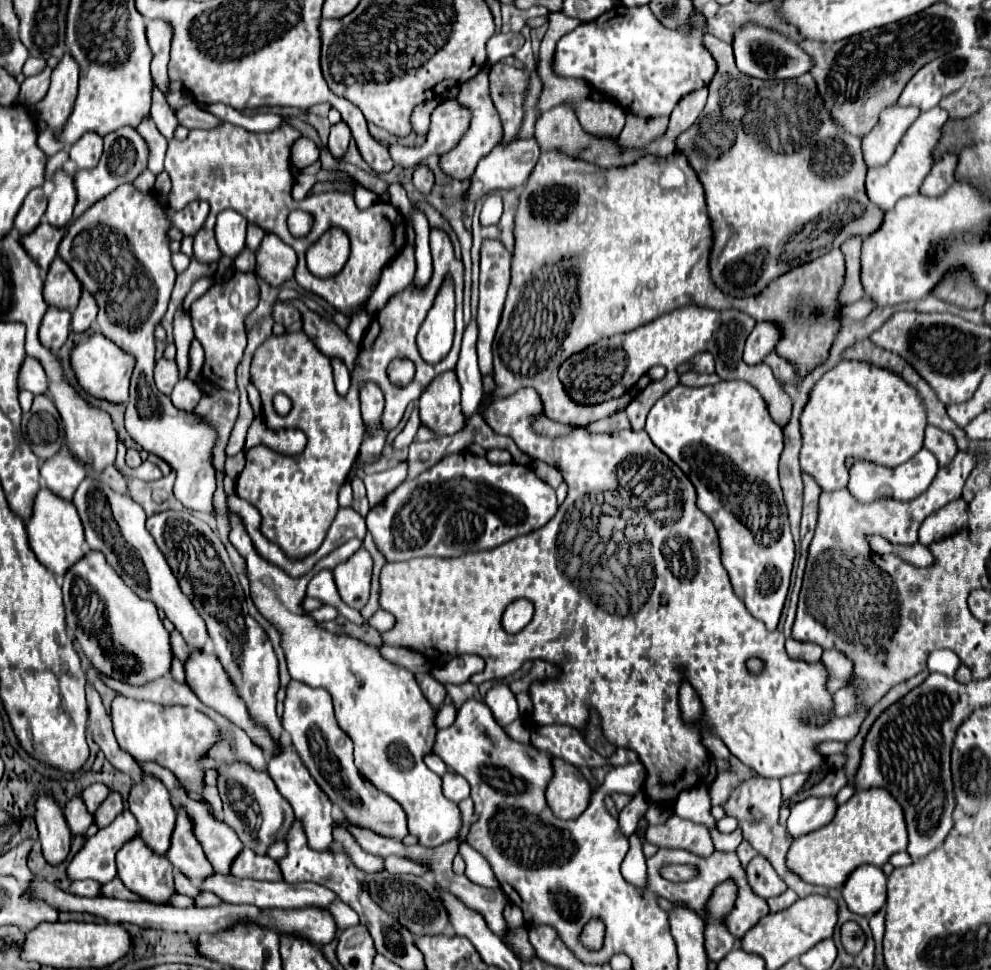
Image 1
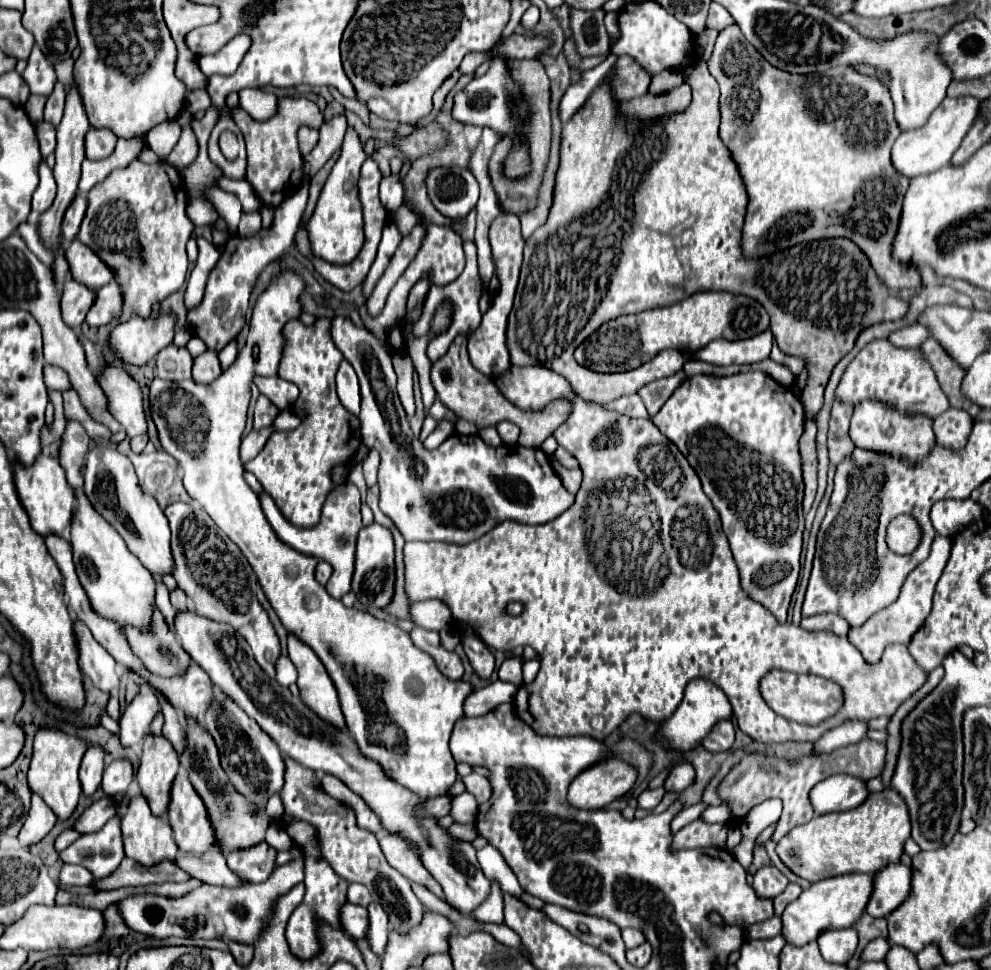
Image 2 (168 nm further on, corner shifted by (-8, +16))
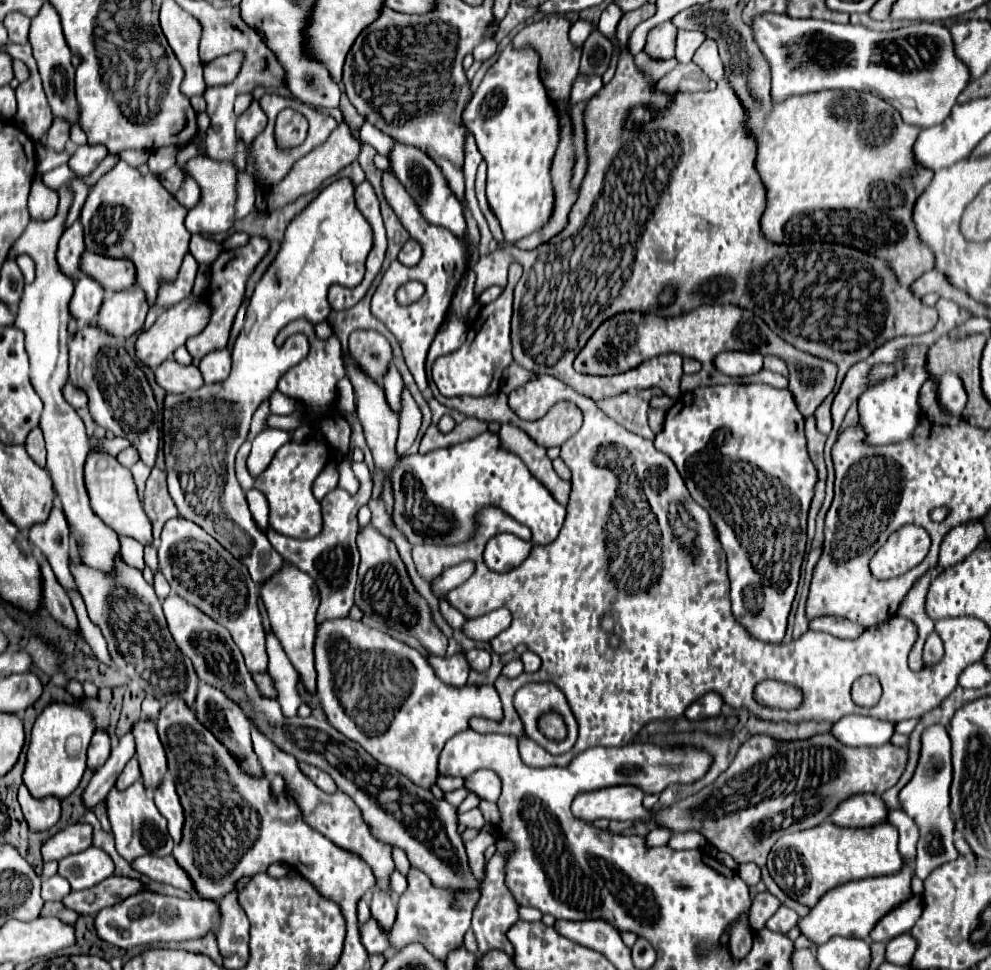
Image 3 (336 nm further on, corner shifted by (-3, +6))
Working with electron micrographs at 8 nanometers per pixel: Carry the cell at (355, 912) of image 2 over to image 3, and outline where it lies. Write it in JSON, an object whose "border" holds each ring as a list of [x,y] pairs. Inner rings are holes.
{"border":[[[370,918],[360,926],[360,938],[368,954],[384,954],[390,948],[388,934],[374,924],[374,918]]]}

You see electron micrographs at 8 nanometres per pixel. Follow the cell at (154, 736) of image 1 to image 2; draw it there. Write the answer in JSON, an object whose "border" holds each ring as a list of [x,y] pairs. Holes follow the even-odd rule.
{"border":[[[149,690],[139,692],[133,698],[133,702],[125,708],[125,712],[119,720],[121,746],[125,746],[125,748],[137,746],[143,740],[145,732],[149,730],[151,720],[155,718],[155,714],[159,710],[161,710],[161,706],[159,706],[159,700],[155,698],[153,692],[149,692]]]}

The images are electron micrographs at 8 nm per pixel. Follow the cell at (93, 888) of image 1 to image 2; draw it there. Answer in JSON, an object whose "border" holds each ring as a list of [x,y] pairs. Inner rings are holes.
{"border":[[[63,864],[61,872],[59,872],[59,884],[61,886],[87,886],[91,882],[93,882],[93,876],[83,866]]]}

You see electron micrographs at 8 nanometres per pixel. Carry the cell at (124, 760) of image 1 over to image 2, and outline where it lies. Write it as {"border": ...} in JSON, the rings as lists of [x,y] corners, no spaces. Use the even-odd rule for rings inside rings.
{"border":[[[81,620],[73,622],[73,630],[75,630],[77,644],[79,644],[81,670],[87,672],[87,676],[93,680],[97,688],[109,694],[115,694],[115,688],[119,684],[119,676],[117,676],[119,668],[113,656],[91,636],[89,628]]]}

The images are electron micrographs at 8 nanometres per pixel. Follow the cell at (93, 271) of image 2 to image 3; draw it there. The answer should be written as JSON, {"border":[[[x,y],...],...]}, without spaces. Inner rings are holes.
{"border":[[[86,250],[80,258],[80,270],[82,274],[100,282],[104,290],[118,292],[134,286],[134,266],[130,266],[126,260],[106,258]]]}

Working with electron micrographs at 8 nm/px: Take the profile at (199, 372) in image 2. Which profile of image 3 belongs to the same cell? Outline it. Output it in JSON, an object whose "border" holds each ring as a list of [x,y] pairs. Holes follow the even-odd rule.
{"border":[[[214,350],[210,354],[206,354],[200,364],[198,370],[204,378],[204,384],[214,384],[214,382],[222,382],[228,372],[230,372],[230,350]]]}

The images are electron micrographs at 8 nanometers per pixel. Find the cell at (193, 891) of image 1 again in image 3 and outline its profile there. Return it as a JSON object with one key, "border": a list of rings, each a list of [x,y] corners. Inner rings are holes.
{"border":[[[110,876],[94,888],[80,890],[80,892],[70,892],[62,902],[64,902],[64,906],[76,910],[78,914],[96,916],[102,908],[114,906],[114,904],[122,902],[124,898],[134,896],[138,892],[146,892],[146,884],[140,882],[138,878]]]}

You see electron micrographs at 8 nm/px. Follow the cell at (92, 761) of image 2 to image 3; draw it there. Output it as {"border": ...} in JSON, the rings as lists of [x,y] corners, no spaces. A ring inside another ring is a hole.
{"border":[[[98,730],[98,732],[94,732],[94,736],[92,736],[86,764],[88,764],[90,770],[98,770],[98,768],[106,762],[108,756],[110,756],[110,738],[108,738],[106,732]]]}

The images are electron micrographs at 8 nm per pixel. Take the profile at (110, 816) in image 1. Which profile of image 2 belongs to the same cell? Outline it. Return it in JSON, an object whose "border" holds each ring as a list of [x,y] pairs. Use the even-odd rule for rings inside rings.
{"border":[[[103,796],[101,800],[93,802],[73,824],[73,830],[77,830],[79,834],[91,834],[101,830],[107,820],[111,820],[115,816],[115,804],[113,800],[109,800],[107,796]]]}

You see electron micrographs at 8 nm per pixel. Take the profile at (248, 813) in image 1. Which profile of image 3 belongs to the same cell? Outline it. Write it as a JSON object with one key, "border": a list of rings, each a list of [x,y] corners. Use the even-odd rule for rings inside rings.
{"border":[[[200,684],[198,688],[198,696],[196,696],[196,718],[198,722],[202,722],[216,738],[218,742],[236,758],[236,762],[240,764],[240,770],[244,774],[252,774],[256,778],[264,776],[264,768],[252,748],[252,734],[250,734],[250,722],[246,720],[246,716],[242,714],[240,706],[230,702],[230,698],[226,698],[226,694],[222,694],[220,690],[214,690],[214,686],[206,686]]]}

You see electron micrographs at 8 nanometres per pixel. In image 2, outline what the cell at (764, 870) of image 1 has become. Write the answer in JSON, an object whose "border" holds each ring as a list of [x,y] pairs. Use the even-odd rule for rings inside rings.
{"border":[[[775,866],[761,868],[753,878],[753,890],[757,892],[757,896],[769,898],[769,900],[779,896],[787,888],[787,884],[789,884],[789,880]]]}

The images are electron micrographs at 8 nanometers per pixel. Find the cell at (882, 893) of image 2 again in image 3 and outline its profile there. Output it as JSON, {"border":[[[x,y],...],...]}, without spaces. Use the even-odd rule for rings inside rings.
{"border":[[[912,894],[908,900],[904,900],[902,904],[898,904],[894,910],[890,910],[886,916],[878,920],[878,924],[870,932],[870,940],[888,942],[898,934],[908,932],[910,926],[914,926],[914,922],[920,918],[920,914],[922,914],[920,896]]]}

